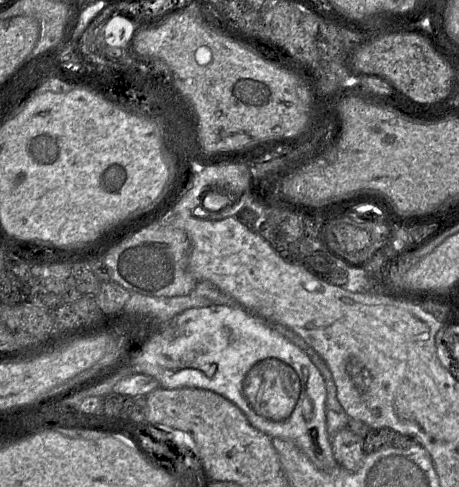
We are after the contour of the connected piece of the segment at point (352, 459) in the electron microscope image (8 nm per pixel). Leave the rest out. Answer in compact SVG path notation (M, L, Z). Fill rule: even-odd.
M345 427L331 437L331 443L333 456L341 467L357 471L362 466L365 457L363 438Z

